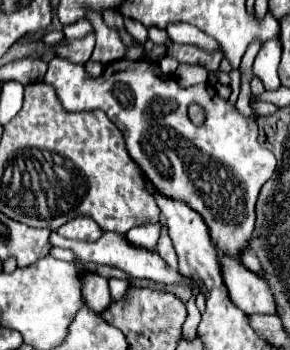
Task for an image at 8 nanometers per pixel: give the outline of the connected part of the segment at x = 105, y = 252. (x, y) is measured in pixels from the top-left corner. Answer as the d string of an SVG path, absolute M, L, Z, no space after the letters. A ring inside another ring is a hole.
M51 232L51 244L59 246L59 248L67 248L67 250L71 248L75 258L79 258L81 262L95 262L95 264L115 266L115 268L119 268L119 270L123 270L123 272L127 272L129 276L135 276L135 278L147 278L147 280L155 280L155 282L163 282L163 284L181 284L179 274L173 272L165 264L165 260L159 256L159 252L139 250L139 246L131 246L131 242L127 242L127 238L123 238L121 234L115 234L115 232L103 232L103 236L97 242L65 240L57 232Z

